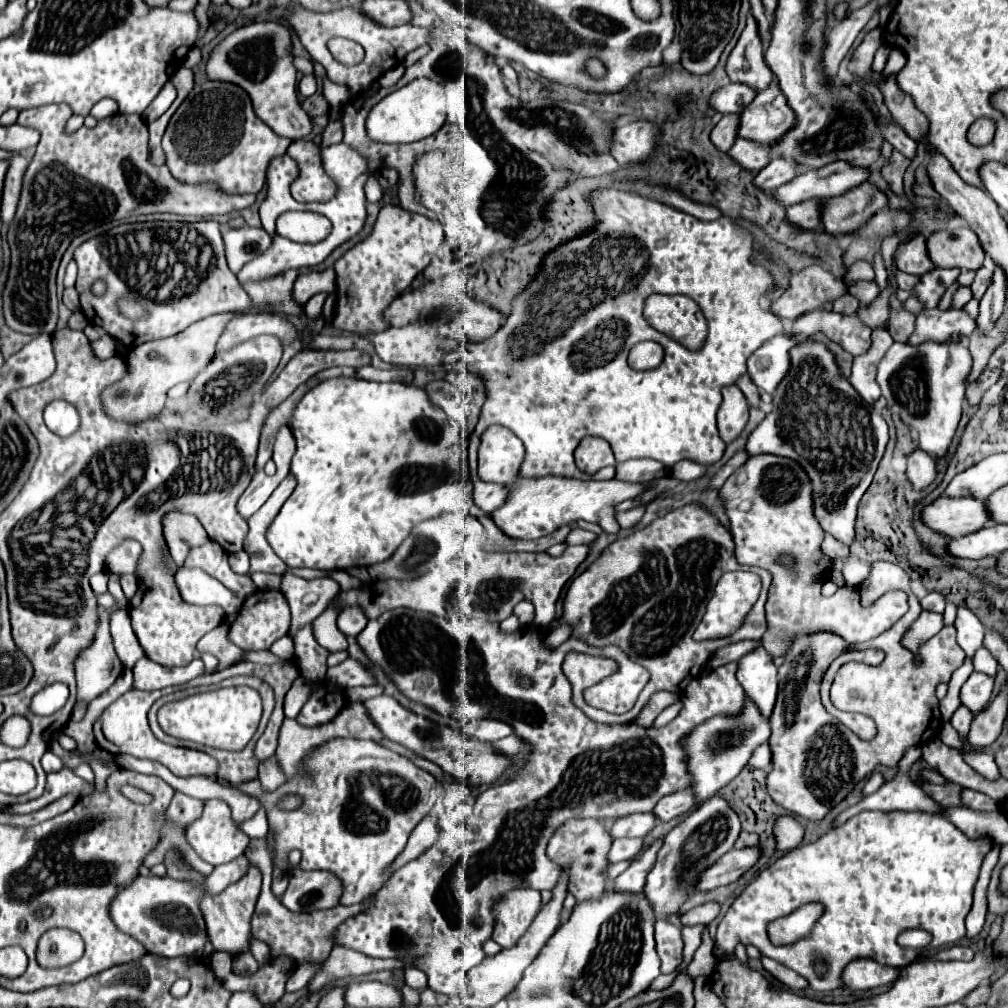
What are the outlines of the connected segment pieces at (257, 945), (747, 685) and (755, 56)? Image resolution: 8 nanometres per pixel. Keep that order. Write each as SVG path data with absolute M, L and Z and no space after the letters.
M252 937L252 951L250 953L256 955L256 957L260 957L260 961L258 961L260 965L266 965L268 963L268 947L264 945L264 941Z
M762 645L740 659L736 677L762 715L770 717L778 691L778 667Z
M748 15L746 29L742 31L736 47L728 57L726 73L732 83L748 85L754 91L764 91L764 87L772 83L772 71L764 63L764 49L758 35L758 23L752 15Z

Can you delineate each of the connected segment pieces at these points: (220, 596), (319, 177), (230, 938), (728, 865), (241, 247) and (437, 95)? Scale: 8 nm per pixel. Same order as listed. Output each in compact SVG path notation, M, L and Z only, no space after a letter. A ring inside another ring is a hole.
M178 567L176 585L180 587L180 595L184 601L192 605L220 605L226 613L228 607L240 607L240 601L228 591L218 579L212 579L208 573L198 567Z
M294 141L286 151L300 165L300 177L292 183L292 197L296 201L328 201L336 195L336 183L328 179L320 163L320 147L312 141Z
M250 867L250 871L236 883L228 885L222 895L204 895L200 899L200 909L204 915L204 921L208 925L208 941L214 945L216 951L226 951L230 955L236 953L244 953L250 947L250 919L254 913L254 905L260 893L260 883L262 883L262 875L256 867Z
M756 847L748 849L732 849L724 853L704 875L700 877L700 887L696 891L712 891L722 885L730 885L736 879L740 879L742 873L746 873L760 857L760 851Z
M248 225L240 229L226 229L222 237L226 247L226 261L232 273L238 273L248 261L262 255L272 243L272 237L264 229L254 229Z
M414 79L402 89L384 97L372 107L366 119L366 133L376 143L410 143L436 133L446 121L446 95L444 85L432 79Z

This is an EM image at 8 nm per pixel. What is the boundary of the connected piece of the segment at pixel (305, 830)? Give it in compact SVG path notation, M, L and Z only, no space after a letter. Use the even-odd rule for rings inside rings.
M334 737L318 747L314 747L302 761L300 771L290 781L280 785L276 791L264 791L260 787L258 779L244 781L244 783L230 783L230 787L244 791L260 801L260 805L266 809L268 817L268 829L274 835L274 864L283 867L282 871L289 871L290 865L286 860L288 851L300 849L302 861L298 867L302 871L330 871L334 873L342 883L342 905L354 905L360 903L370 895L370 891L382 883L386 883L384 871L388 863L394 859L406 847L406 841L412 833L412 829L426 817L426 813L432 809L436 801L436 787L438 781L428 771L416 767L410 759L396 755L394 751L388 751L386 747L376 745L374 741L360 741L350 737ZM286 793L298 793L304 797L304 805L296 811L278 811L276 803Z

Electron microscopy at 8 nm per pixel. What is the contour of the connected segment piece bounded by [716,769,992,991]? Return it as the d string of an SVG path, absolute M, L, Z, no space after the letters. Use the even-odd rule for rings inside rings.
M920 769L920 779L928 779L930 783L920 783L920 789L926 791L928 797L932 797L940 811L938 813L926 813L926 811L862 811L856 817L848 819L842 827L822 835L818 841L810 845L800 845L792 851L788 851L784 857L780 857L776 863L772 863L768 869L764 869L756 881L752 881L744 893L736 897L728 913L718 925L716 935L716 955L722 957L726 953L732 953L736 943L754 945L760 949L762 955L772 957L786 967L800 973L808 985L814 991L834 991L842 989L842 971L844 967L856 959L856 957L874 957L878 963L892 965L892 967L906 967L908 963L914 963L926 949L936 949L942 945L952 945L964 937L964 917L970 911L972 905L972 889L980 873L982 859L992 849L992 841L988 837L984 839L968 839L962 835L946 817L944 811L950 807L960 807L960 791L962 785L948 781L948 787L940 787L934 783L942 783L944 777L938 771L932 769ZM804 903L822 903L822 919L816 921L816 927L796 943L790 945L772 945L768 939L768 923L774 919L790 915L790 911L802 907ZM920 927L932 933L932 941L926 949L910 949L900 947L896 943L898 929L910 929ZM814 955L820 955L828 963L828 975L818 977L812 969Z

